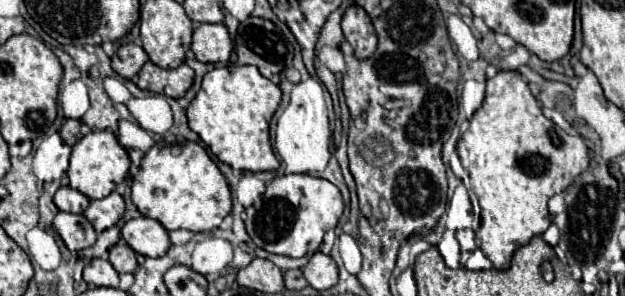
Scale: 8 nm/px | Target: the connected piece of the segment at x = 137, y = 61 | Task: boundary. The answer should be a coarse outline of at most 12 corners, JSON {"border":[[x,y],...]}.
{"border":[[131,42],[115,52],[111,68],[133,78],[149,56]]}

